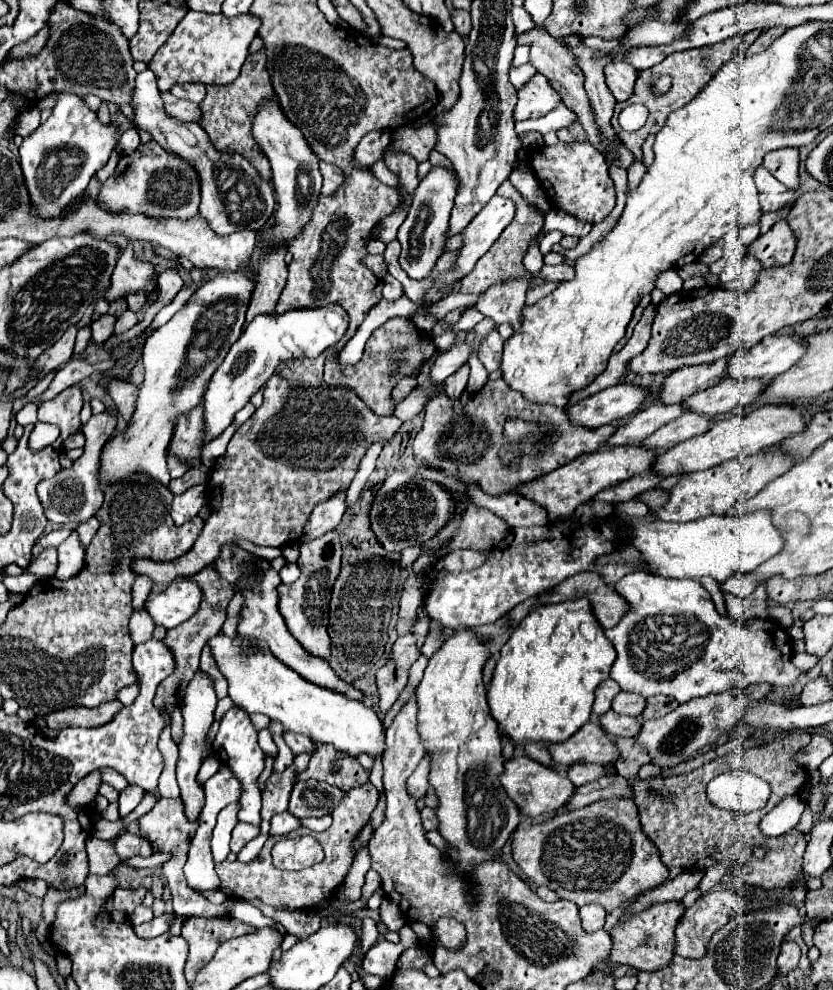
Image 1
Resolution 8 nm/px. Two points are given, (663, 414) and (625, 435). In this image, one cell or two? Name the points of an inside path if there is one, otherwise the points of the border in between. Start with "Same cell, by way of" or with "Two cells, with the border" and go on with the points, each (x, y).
Same cell, by way of (638, 430)

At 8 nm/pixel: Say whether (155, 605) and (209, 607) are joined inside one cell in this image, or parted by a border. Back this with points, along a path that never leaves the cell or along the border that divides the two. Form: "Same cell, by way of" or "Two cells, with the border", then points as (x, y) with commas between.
Two cells, with the border (168, 630), (176, 629), (176, 626), (189, 620), (198, 611), (201, 591), (199, 591), (196, 583), (191, 583), (189, 577)

